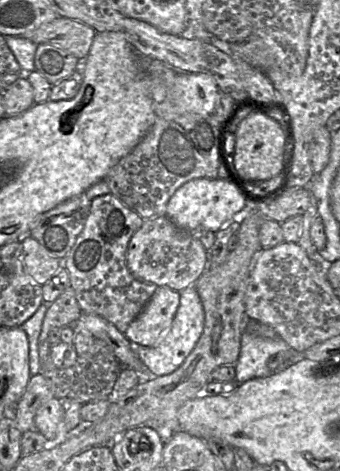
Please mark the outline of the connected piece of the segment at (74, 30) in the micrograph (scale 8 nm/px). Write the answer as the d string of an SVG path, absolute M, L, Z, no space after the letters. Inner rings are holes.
M57 17L51 22L18 37L27 38L37 45L53 45L71 53L79 61L84 62L95 35L96 31L82 22Z

